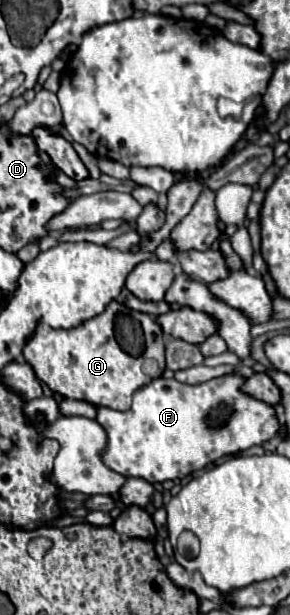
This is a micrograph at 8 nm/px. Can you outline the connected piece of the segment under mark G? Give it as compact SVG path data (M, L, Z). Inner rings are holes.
M113 301L101 315L87 319L73 329L51 329L49 325L39 323L35 335L23 347L23 357L33 367L39 381L43 381L53 393L65 399L81 399L95 407L103 405L127 411L131 407L133 393L159 377L165 369L163 331L159 323L147 313L133 311L132 315L141 323L143 331L131 315L125 315L125 307L117 301Z

